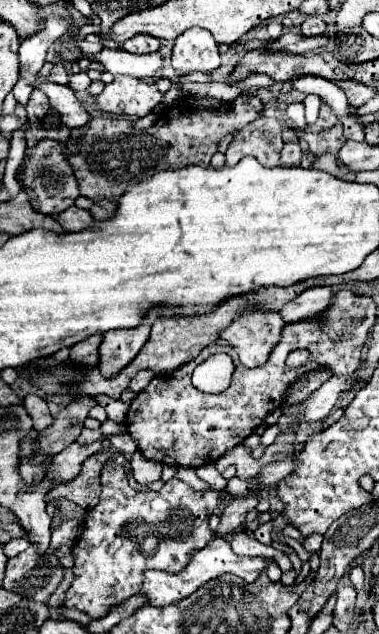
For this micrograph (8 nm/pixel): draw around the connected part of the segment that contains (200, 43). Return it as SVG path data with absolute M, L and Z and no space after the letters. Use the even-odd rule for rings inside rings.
M188 29L184 31L172 51L172 67L182 77L194 71L210 73L220 67L218 43L208 39L206 29Z

